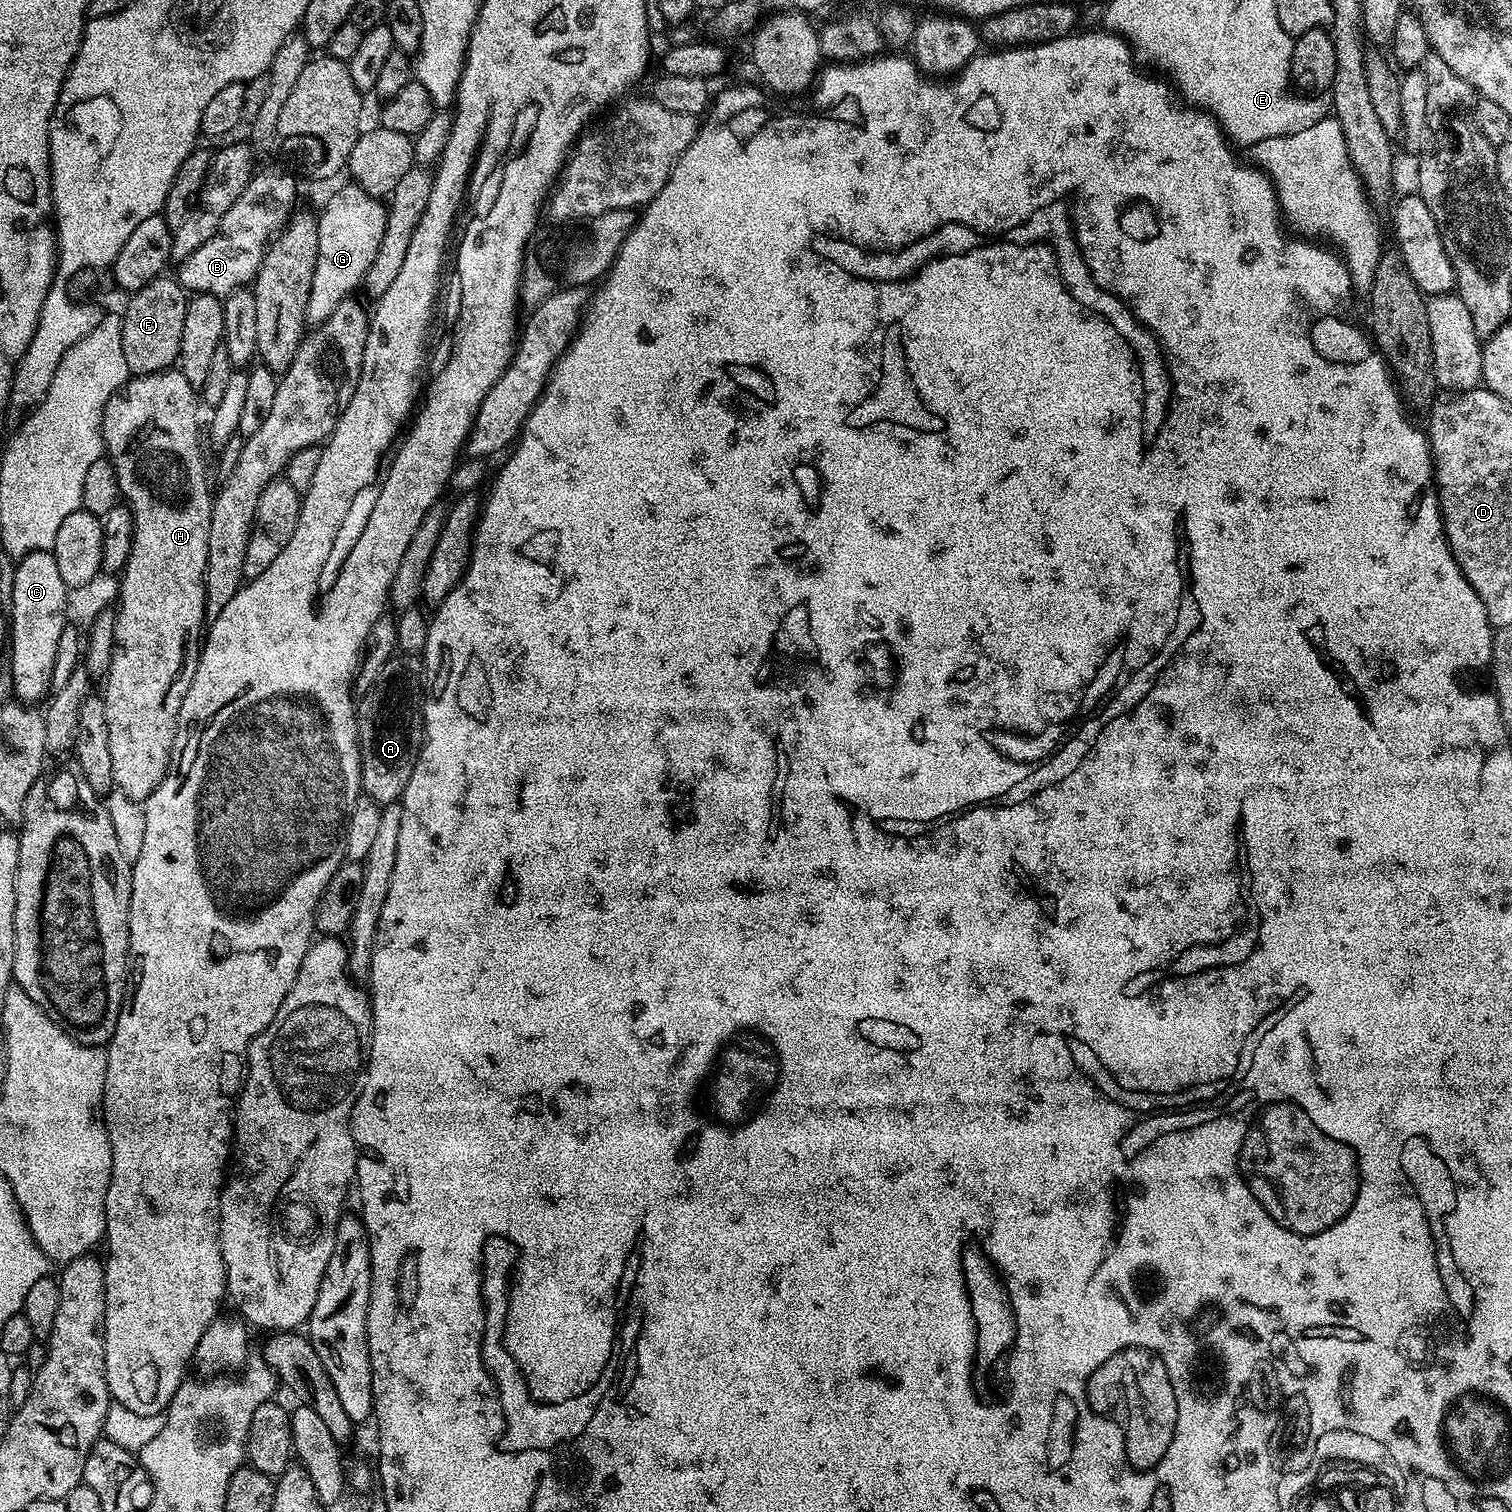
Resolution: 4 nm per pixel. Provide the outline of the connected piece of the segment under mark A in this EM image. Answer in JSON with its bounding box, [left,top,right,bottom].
[356,655,424,806]

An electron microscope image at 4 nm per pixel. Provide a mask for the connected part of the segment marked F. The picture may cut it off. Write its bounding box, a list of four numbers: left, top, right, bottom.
[122,274,189,376]

